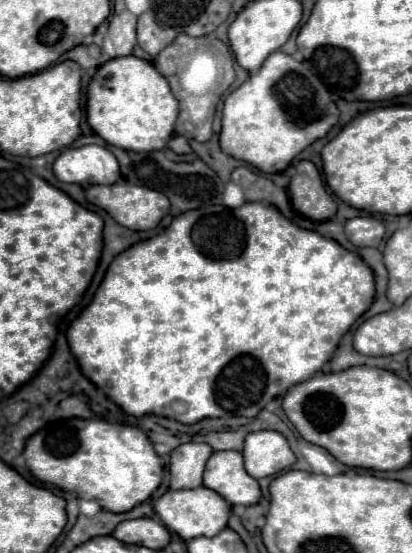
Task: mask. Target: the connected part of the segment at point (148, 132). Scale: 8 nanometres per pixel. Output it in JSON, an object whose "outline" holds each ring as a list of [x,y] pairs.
{"outline":[[[123,56],[105,62],[93,76],[87,88],[87,122],[89,126],[111,146],[153,152],[161,150],[173,136],[175,120],[179,114],[179,102],[171,94],[171,88],[151,62],[137,56]]]}

